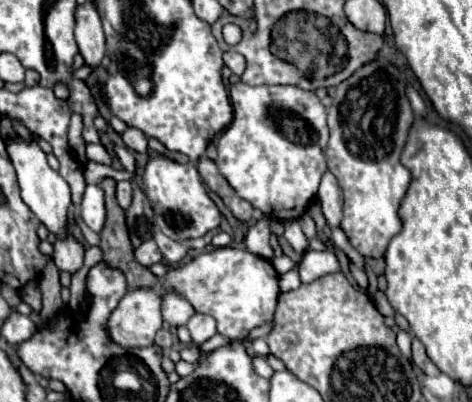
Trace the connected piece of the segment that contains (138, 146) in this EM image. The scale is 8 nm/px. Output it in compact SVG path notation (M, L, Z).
M128 127L128 129L124 131L122 139L124 139L124 145L126 145L128 149L132 149L132 151L138 151L138 153L146 153L146 151L148 151L148 139L146 139L146 135L144 135L140 129Z

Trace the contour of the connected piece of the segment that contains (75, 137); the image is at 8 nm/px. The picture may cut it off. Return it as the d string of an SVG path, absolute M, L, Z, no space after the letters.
M72 115L72 121L70 121L70 131L68 131L68 141L70 141L70 147L74 149L78 161L86 163L86 155L84 155L84 139L82 139L82 119L80 115Z

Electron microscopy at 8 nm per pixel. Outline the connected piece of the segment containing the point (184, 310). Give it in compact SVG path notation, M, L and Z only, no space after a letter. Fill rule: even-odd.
M168 291L162 295L162 317L168 321L172 327L186 325L188 319L192 317L194 307L176 291Z

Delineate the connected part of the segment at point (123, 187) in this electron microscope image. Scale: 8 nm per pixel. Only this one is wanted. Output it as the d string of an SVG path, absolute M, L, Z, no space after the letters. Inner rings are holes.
M118 181L116 197L118 197L118 205L122 209L128 209L130 203L132 203L132 185L128 181Z

